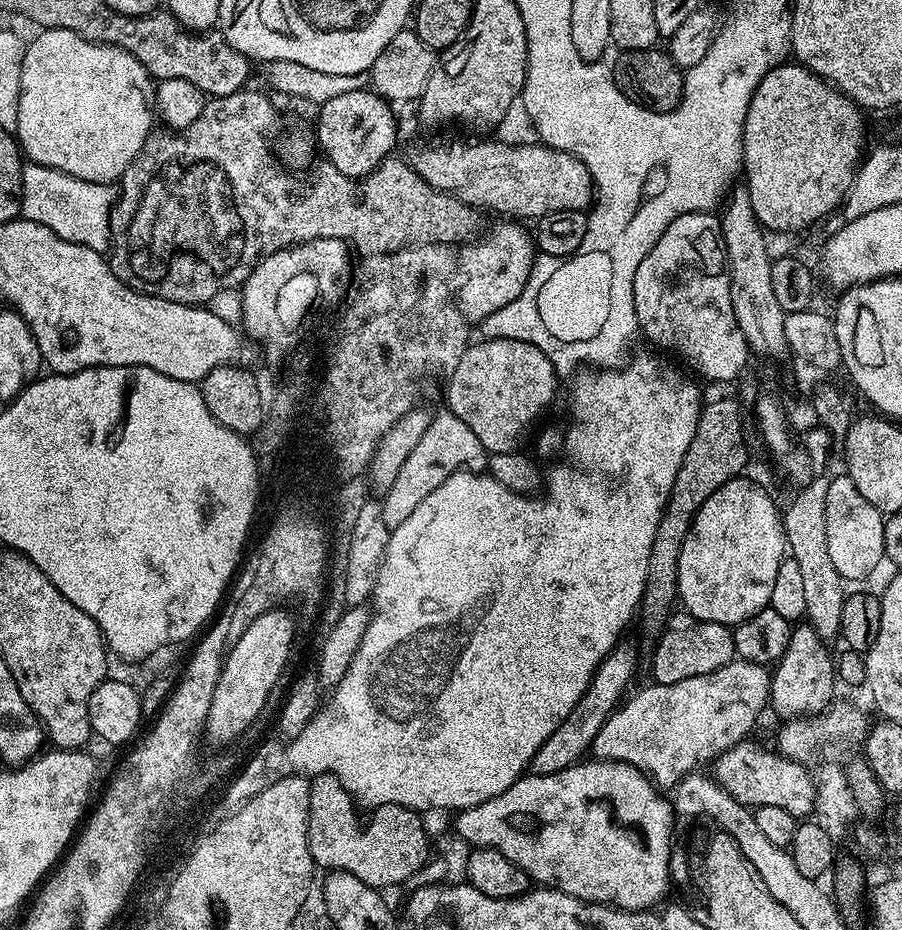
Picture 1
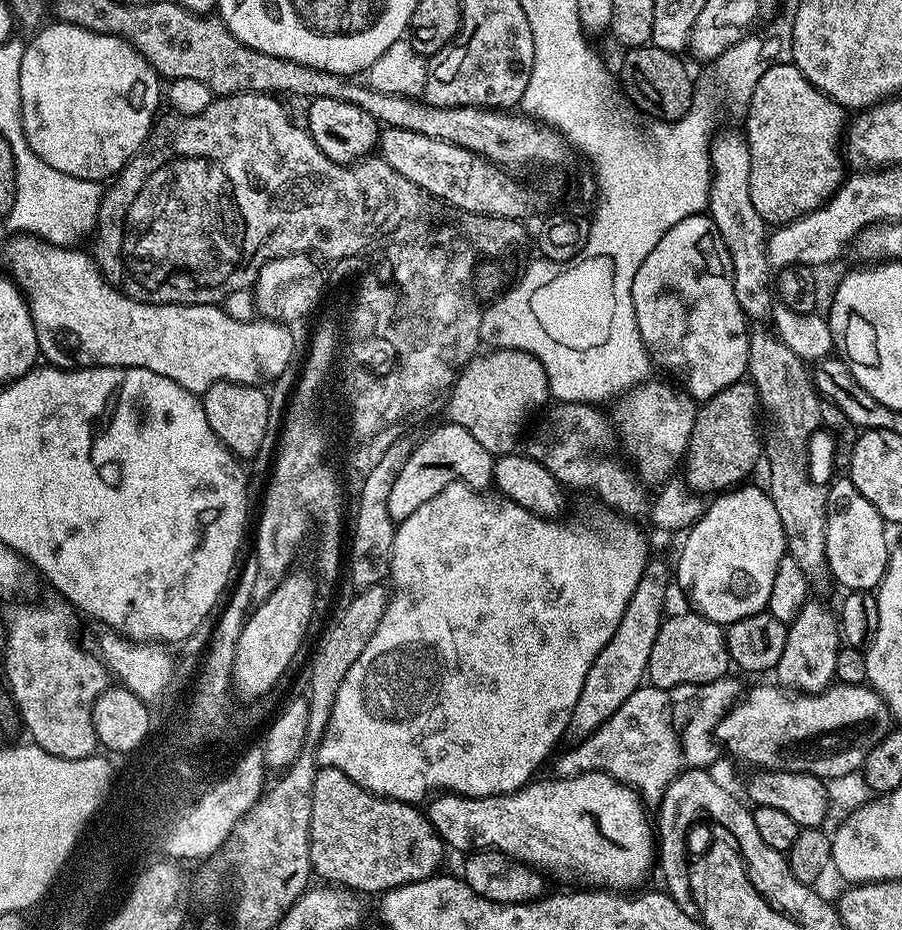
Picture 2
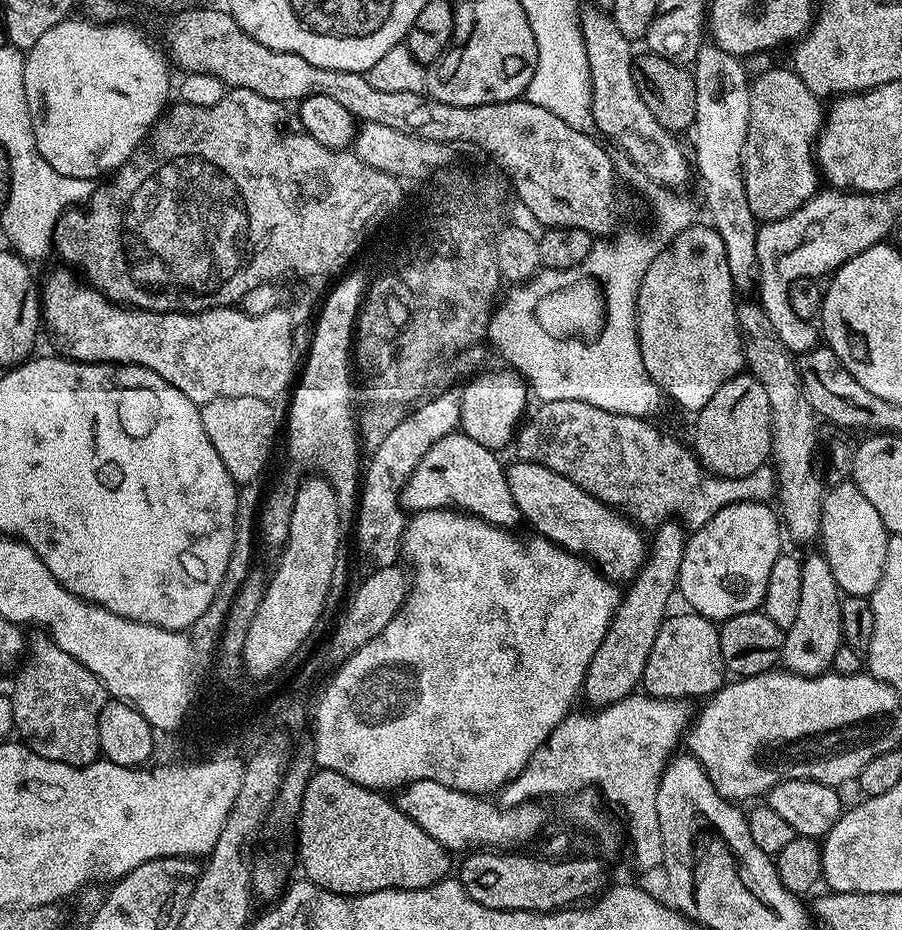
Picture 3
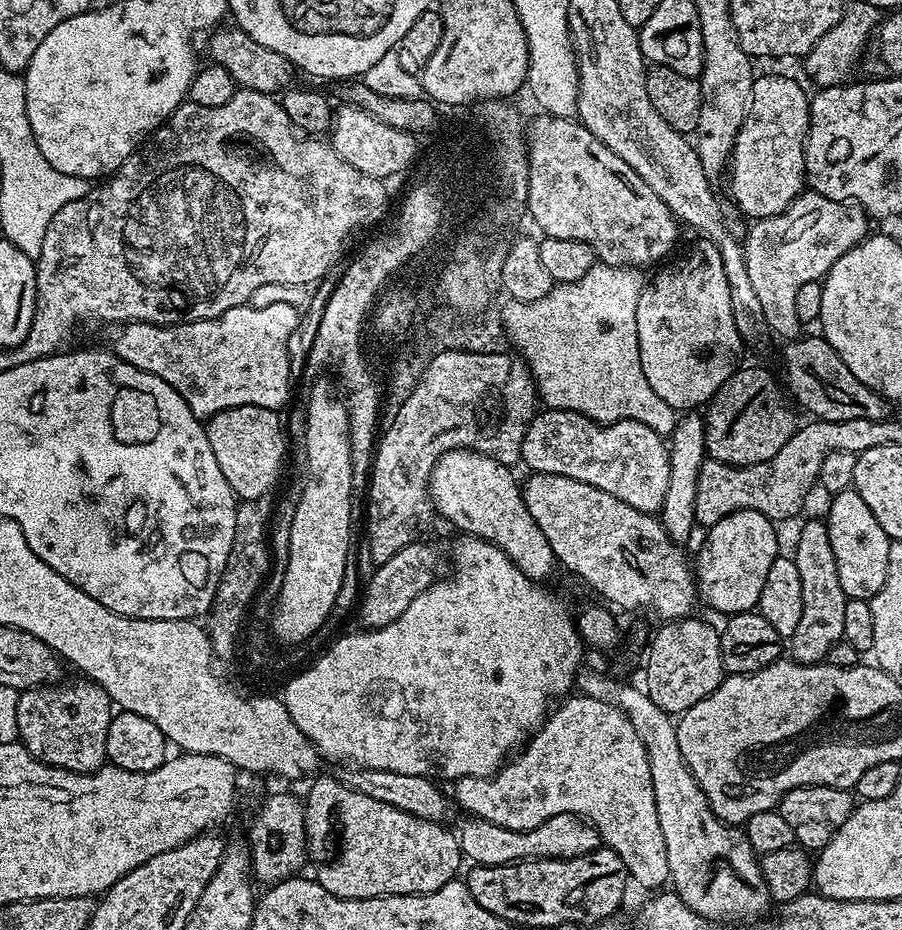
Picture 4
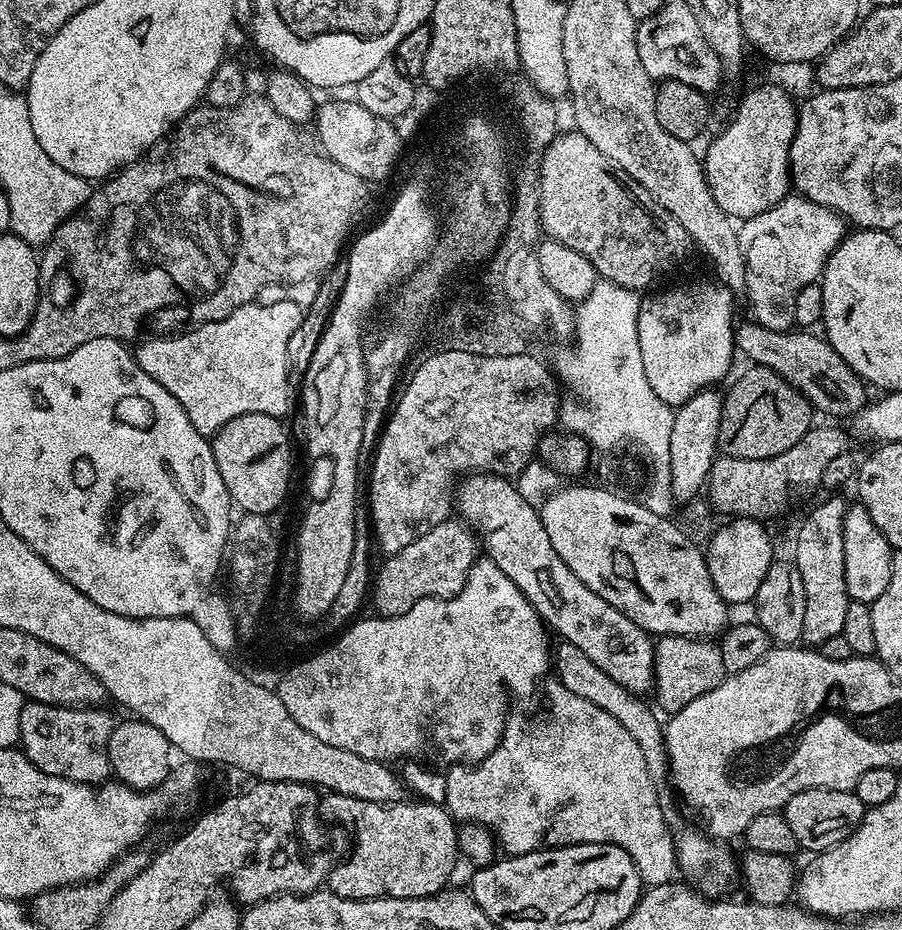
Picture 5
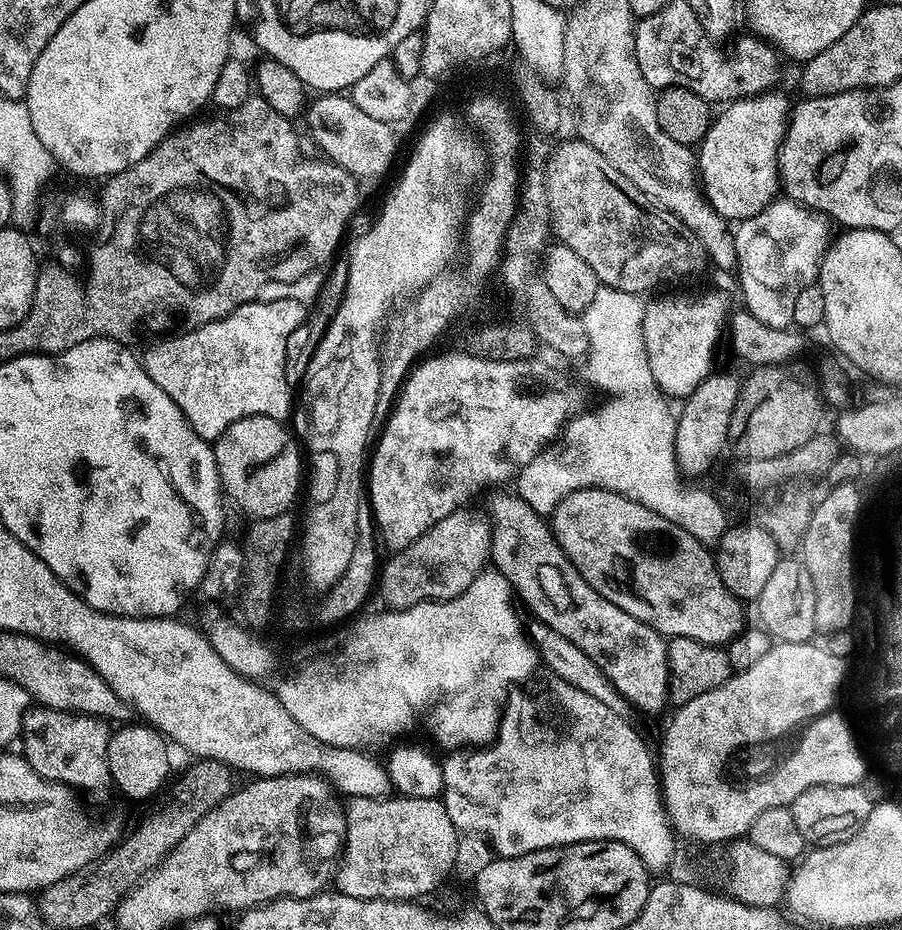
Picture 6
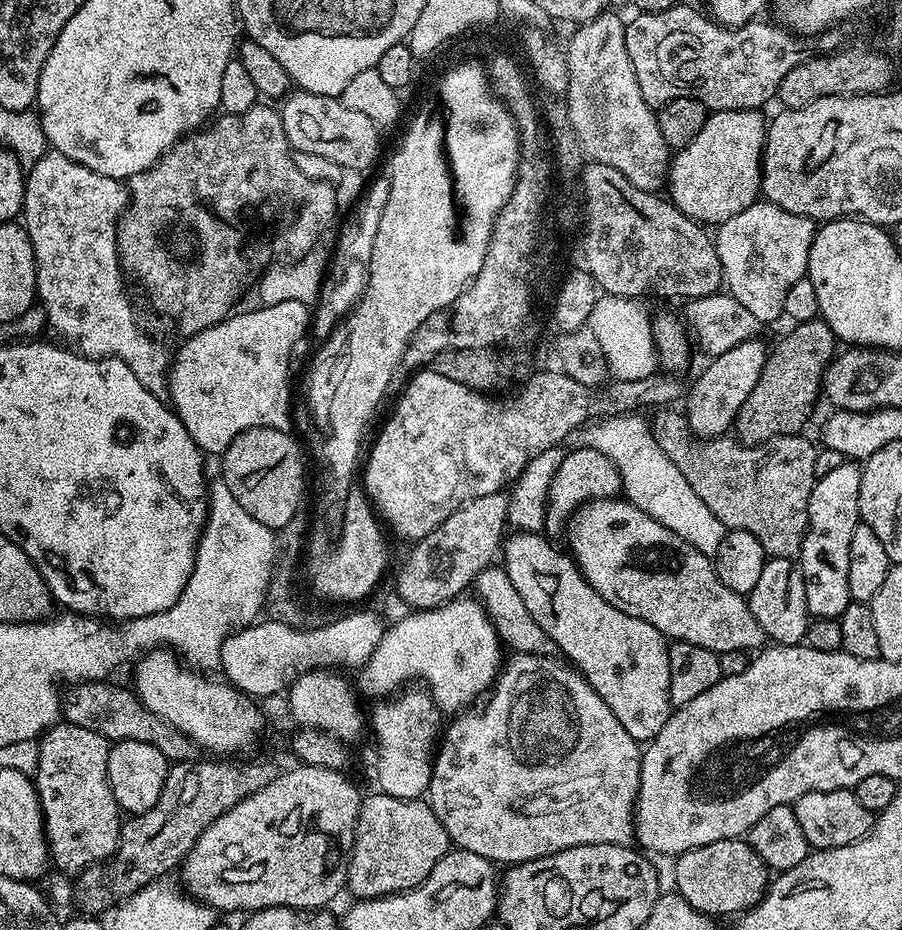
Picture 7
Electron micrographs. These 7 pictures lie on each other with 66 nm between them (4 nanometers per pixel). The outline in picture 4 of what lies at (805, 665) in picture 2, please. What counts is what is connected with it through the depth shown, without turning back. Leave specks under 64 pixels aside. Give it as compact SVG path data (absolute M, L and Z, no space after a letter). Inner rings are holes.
M809 519L796 540L794 559L798 578L802 578L802 618L790 638L791 659L798 664L818 664L842 640L842 621L846 618L846 584L840 581L842 570L836 565L837 549L832 549L832 536L823 519Z

